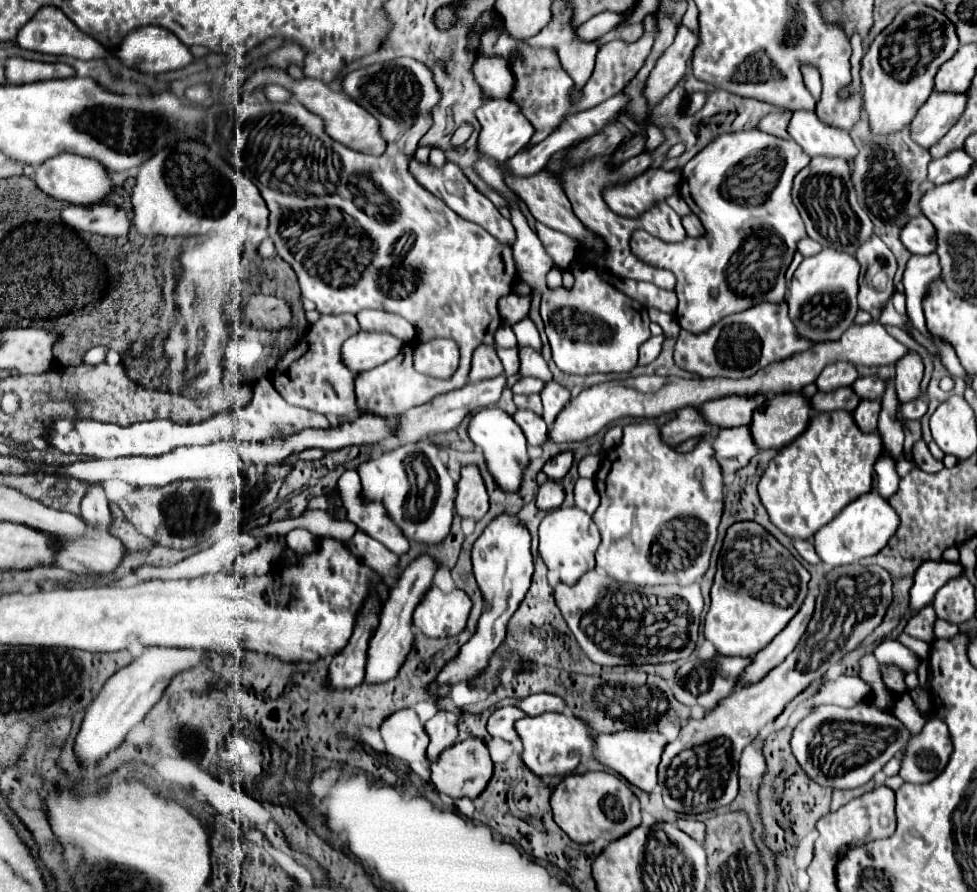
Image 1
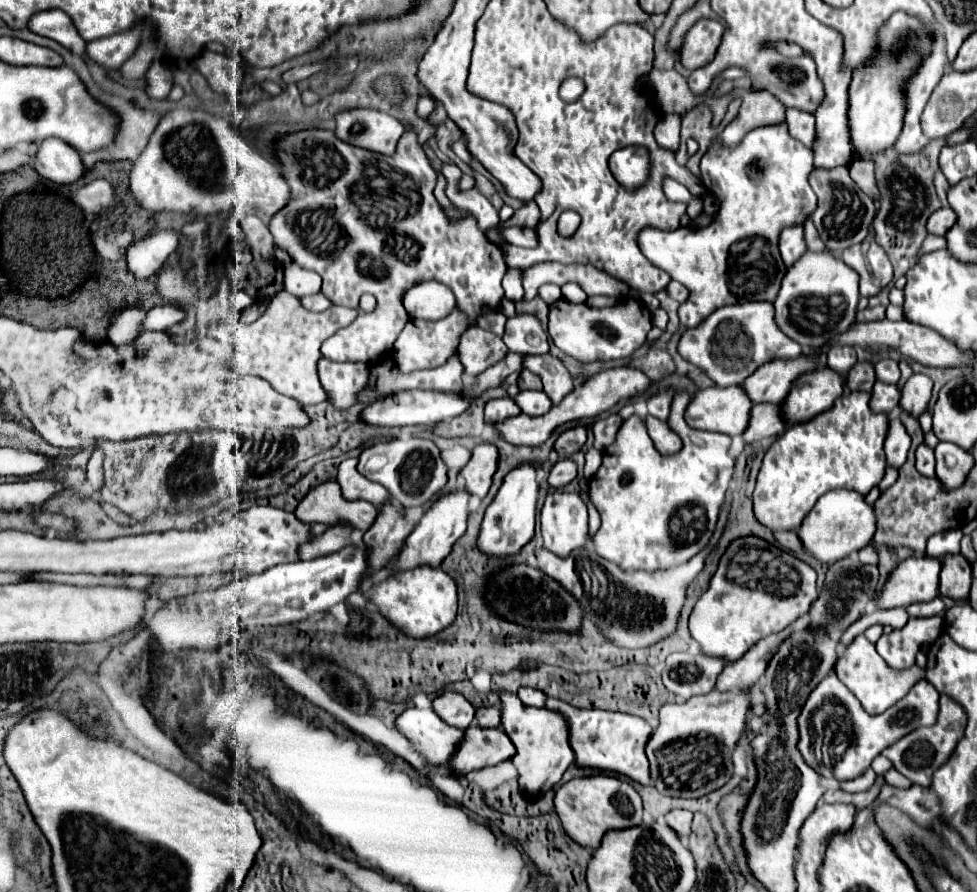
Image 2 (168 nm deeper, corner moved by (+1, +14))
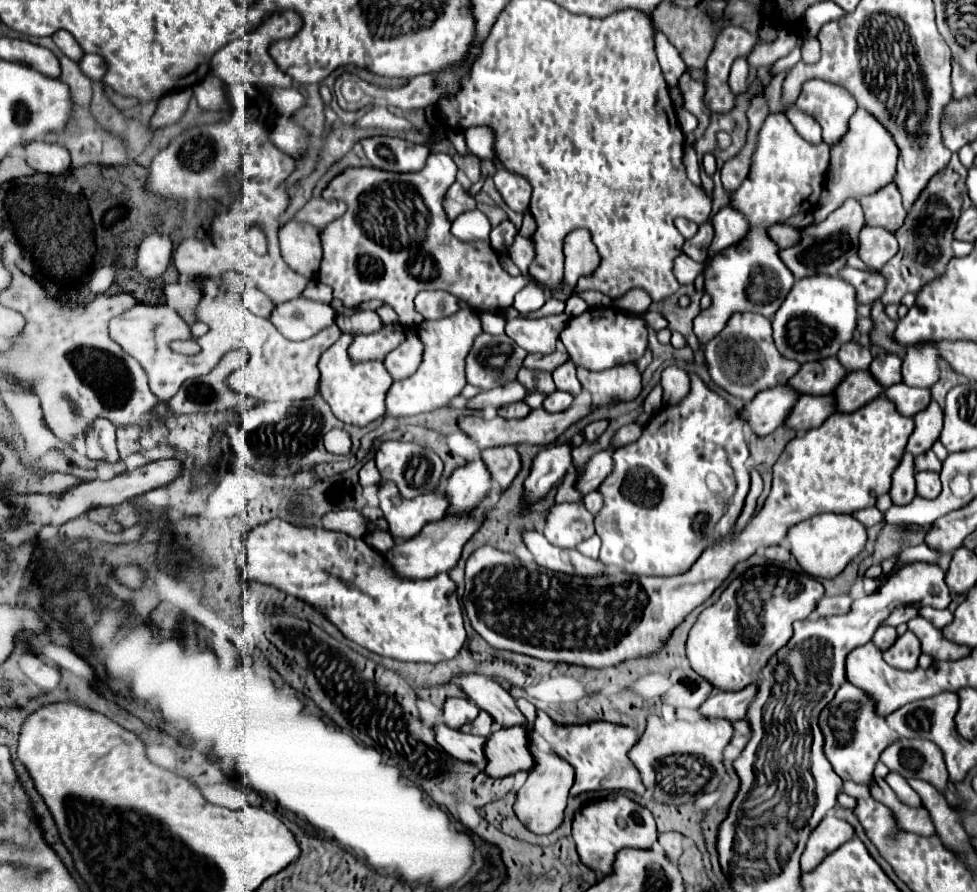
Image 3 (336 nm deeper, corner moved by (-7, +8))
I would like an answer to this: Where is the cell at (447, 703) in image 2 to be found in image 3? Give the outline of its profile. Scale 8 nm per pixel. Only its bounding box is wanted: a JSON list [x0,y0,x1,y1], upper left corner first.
[444,698,478,728]

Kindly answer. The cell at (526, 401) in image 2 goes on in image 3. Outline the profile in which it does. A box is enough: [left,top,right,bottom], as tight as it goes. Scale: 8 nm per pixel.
[542,390,574,412]

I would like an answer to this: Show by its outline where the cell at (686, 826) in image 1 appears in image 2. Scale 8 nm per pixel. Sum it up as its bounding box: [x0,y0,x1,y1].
[664,810,692,840]

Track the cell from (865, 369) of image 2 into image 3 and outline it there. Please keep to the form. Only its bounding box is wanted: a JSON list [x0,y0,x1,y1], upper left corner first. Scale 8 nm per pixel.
[870,354,902,388]

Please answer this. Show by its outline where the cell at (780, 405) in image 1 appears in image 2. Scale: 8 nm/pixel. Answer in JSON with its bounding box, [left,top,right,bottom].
[784,368,844,424]

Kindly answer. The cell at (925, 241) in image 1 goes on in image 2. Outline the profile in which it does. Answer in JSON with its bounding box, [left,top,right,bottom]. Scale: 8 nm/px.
[928,208,956,236]

